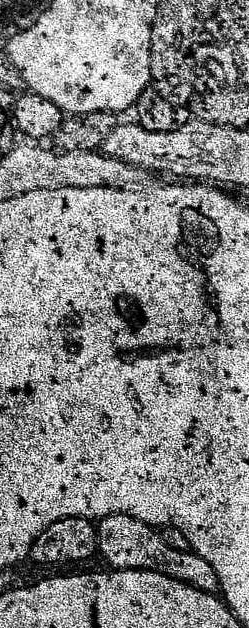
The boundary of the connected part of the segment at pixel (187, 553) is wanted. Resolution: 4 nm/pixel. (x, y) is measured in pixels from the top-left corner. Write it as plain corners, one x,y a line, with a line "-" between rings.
131,516
102,517
95,525
95,553
109,564
106,566
110,570
138,569
139,571
162,573
210,595
216,594
220,590
219,579
215,575
211,563
207,563
207,559
203,559
198,553
185,547
176,549
175,546
168,545
160,536
164,537
154,526

